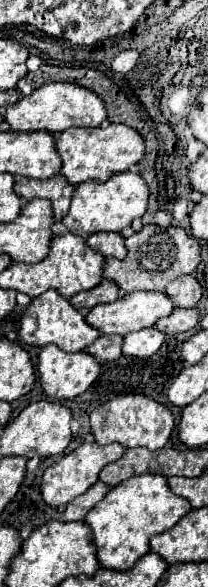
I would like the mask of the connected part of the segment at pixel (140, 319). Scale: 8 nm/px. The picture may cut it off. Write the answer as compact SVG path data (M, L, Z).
M136 292L136 294L124 294L114 302L94 306L86 320L104 332L126 336L130 332L150 328L160 318L174 312L172 298L164 292Z

